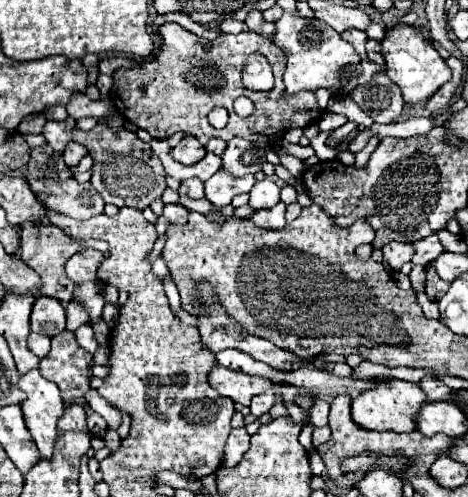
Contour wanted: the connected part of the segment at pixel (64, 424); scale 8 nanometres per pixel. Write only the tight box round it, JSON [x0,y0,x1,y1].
[59,404,87,432]

